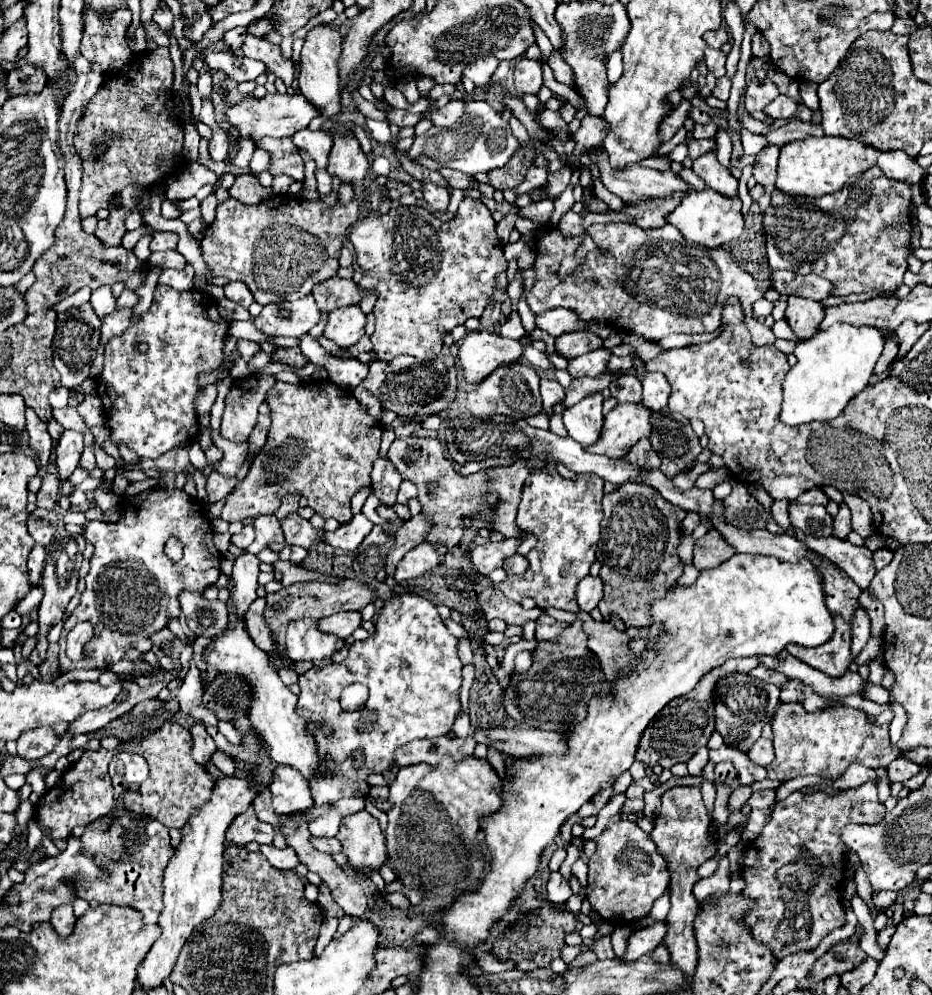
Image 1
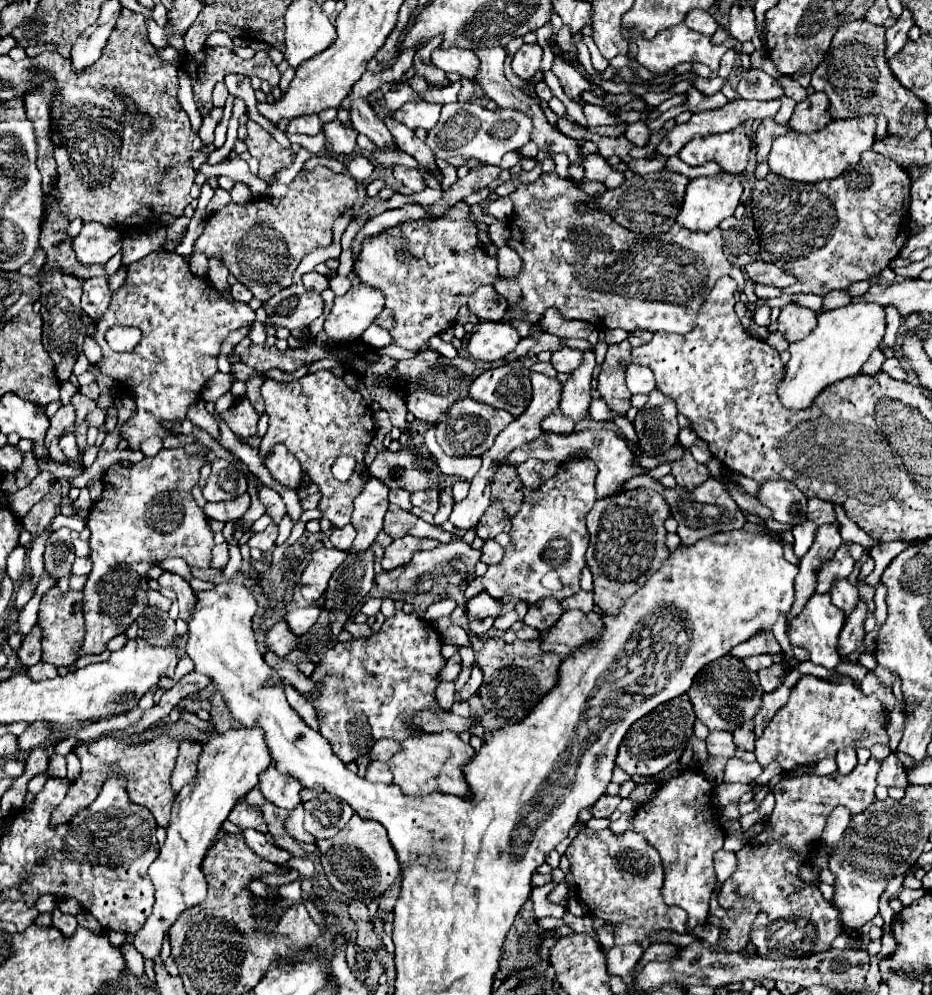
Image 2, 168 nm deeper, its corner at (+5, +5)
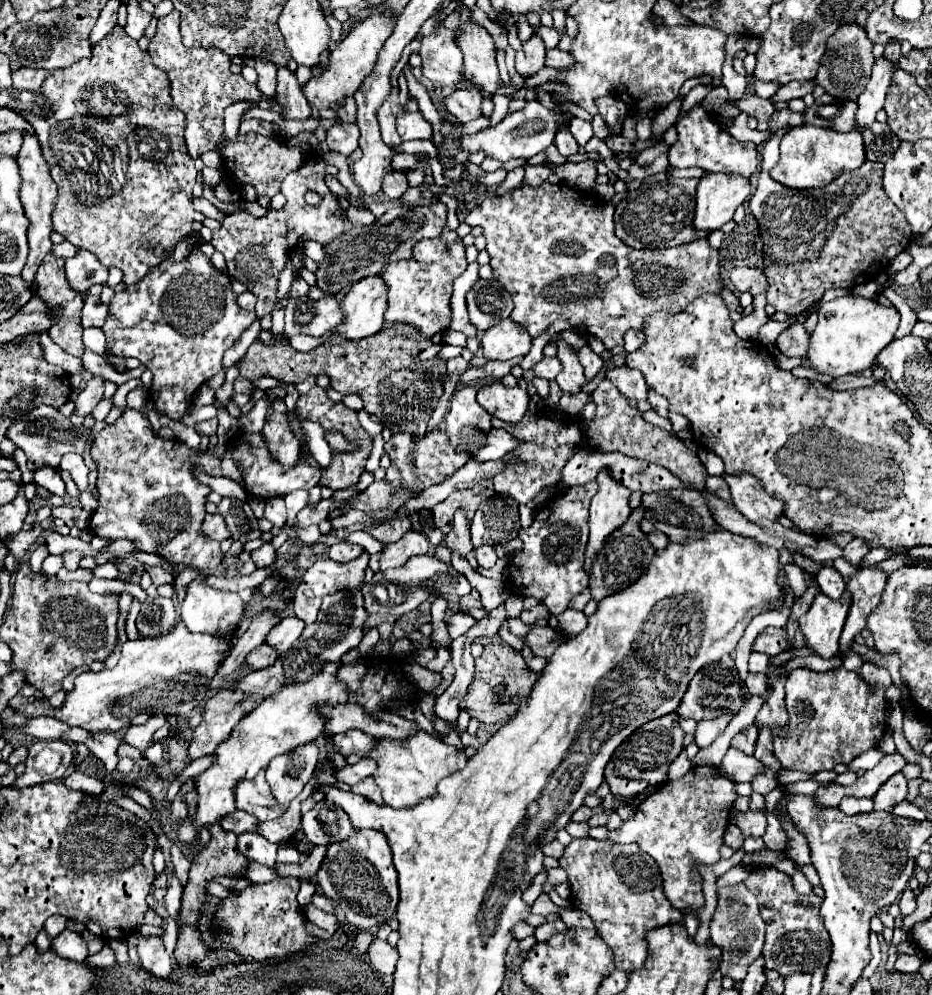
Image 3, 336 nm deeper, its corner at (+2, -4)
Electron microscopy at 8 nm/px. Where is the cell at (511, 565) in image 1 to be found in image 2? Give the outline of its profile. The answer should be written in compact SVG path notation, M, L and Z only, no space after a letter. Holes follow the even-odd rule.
M488 540L482 546L482 562L484 564L500 564L504 558L504 548L496 540Z

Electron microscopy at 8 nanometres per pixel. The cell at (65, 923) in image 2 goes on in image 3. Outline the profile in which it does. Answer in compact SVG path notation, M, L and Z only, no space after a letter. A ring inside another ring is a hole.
M65 929L55 941L53 941L53 951L59 953L61 957L65 959L71 959L71 961L85 961L85 957L89 955L87 953L87 945L85 941L81 939L81 935Z

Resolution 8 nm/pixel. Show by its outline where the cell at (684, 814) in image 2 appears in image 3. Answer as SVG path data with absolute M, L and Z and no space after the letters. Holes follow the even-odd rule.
M693 767L689 769L689 773L685 777L681 777L679 781L669 781L665 783L655 795L651 795L649 799L645 799L635 815L625 821L619 829L609 831L609 839L615 843L637 843L641 851L645 851L647 855L651 855L655 859L655 863L659 865L661 877L663 877L663 893L669 899L669 903L673 907L679 909L691 909L697 911L699 907L703 907L703 893L701 893L701 875L697 871L697 865L703 861L707 865L717 863L719 857L719 847L723 845L723 833L729 825L729 813L731 807L737 799L737 793L733 791L733 781L727 777L721 777L717 773L717 769L713 767Z

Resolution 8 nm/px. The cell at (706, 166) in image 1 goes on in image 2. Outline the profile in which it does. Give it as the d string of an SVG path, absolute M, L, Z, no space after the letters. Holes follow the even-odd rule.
M738 126L724 134L714 136L696 136L680 150L680 160L684 160L688 166L702 166L710 160L718 162L724 172L738 174L744 172L748 154L750 154L752 142L746 136L744 128ZM718 156L718 158L716 158Z

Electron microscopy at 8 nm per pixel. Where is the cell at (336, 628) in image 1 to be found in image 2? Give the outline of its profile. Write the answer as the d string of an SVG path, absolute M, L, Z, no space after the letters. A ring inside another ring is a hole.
M308 606L308 608L290 608L284 616L284 620L288 622L290 630L294 634L302 634L308 632L316 620L318 620L318 606Z

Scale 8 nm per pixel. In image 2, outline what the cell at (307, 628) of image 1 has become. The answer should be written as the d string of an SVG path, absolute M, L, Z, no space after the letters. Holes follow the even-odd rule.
M282 620L280 622L276 622L272 628L270 628L270 632L268 632L268 636L266 636L266 646L272 650L272 652L276 652L278 656L288 656L294 648L296 648L296 634L288 628L288 624L284 624Z

